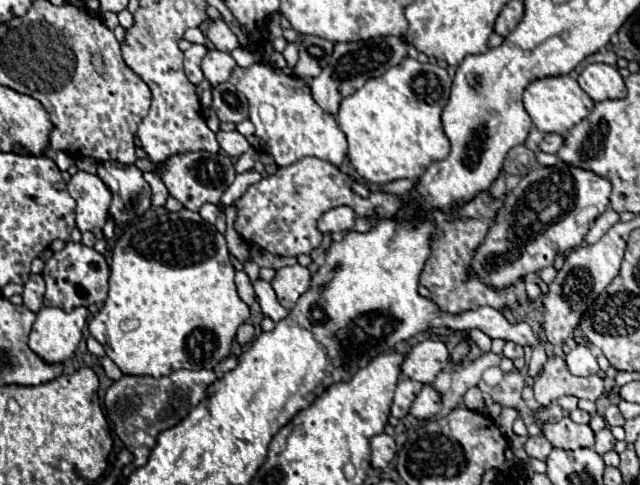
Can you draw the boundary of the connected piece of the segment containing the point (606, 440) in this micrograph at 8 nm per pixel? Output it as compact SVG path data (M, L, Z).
M604 427L602 431L596 431L594 435L596 435L594 451L596 451L598 455L604 455L606 451L612 451L612 449L614 449L614 443L616 443L616 439L614 439L614 435L610 433L610 427Z

